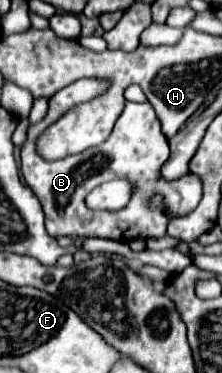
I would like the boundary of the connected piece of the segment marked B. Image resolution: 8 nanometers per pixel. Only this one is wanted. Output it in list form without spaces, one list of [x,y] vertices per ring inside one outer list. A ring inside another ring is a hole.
[[[84,78],[62,88],[54,98],[50,98],[50,108],[46,118],[40,124],[28,128],[28,140],[22,148],[22,176],[30,186],[30,190],[38,196],[46,214],[46,230],[54,238],[60,238],[60,236],[92,238],[94,236],[94,238],[130,242],[132,238],[164,236],[170,218],[186,216],[198,206],[202,198],[202,180],[196,174],[186,174],[184,178],[174,182],[164,182],[160,178],[160,166],[166,162],[170,148],[168,148],[168,140],[160,130],[160,120],[156,118],[154,108],[150,104],[126,102],[124,112],[116,120],[114,132],[110,134],[110,138],[92,150],[84,150],[82,154],[68,156],[62,160],[52,160],[52,162],[46,162],[36,152],[36,140],[48,126],[60,120],[70,108],[78,106],[80,102],[88,102],[90,98],[94,98],[96,94],[102,94],[104,90],[106,90],[106,84],[102,80]],[[114,178],[128,178],[138,182],[138,190],[132,196],[130,204],[118,212],[94,212],[86,208],[84,198],[88,196],[88,192],[92,192],[96,186]],[[156,194],[164,198],[166,210],[148,206],[148,200]]]

